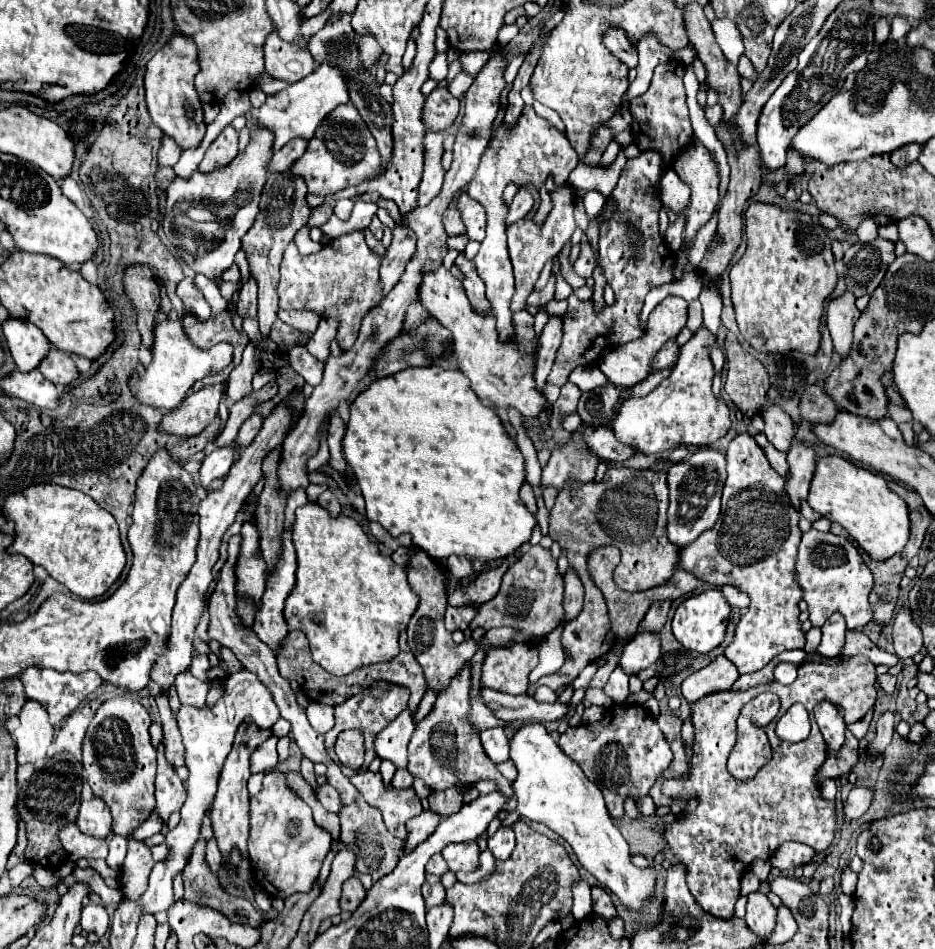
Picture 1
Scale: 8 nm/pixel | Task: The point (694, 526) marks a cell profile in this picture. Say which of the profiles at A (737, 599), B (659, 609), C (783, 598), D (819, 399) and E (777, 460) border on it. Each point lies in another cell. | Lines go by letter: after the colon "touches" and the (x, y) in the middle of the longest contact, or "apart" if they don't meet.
A: apart
B: apart
C: touches (720, 507)
D: apart
E: apart

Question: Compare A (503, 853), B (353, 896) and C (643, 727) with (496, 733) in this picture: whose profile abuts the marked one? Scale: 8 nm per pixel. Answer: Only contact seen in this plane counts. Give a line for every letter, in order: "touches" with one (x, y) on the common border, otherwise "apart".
A: apart
B: apart
C: apart

